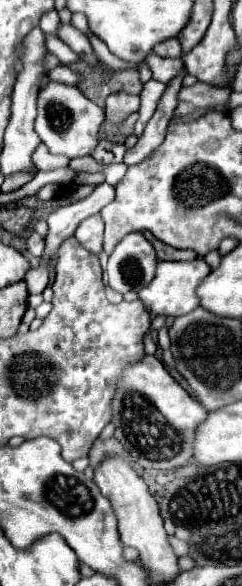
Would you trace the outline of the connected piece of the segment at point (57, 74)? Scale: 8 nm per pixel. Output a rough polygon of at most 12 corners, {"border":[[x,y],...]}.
{"border":[[58,65],[48,73],[52,81],[78,85],[82,77],[66,65]]}

